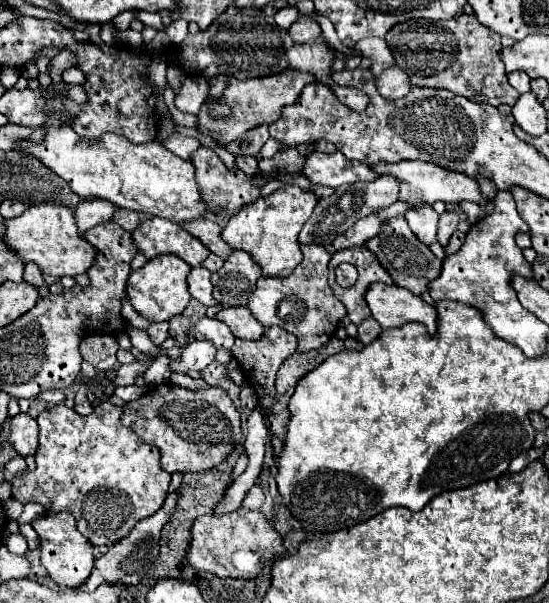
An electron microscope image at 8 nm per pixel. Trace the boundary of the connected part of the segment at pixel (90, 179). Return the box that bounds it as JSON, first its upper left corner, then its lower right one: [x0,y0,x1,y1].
[16,125,214,223]

